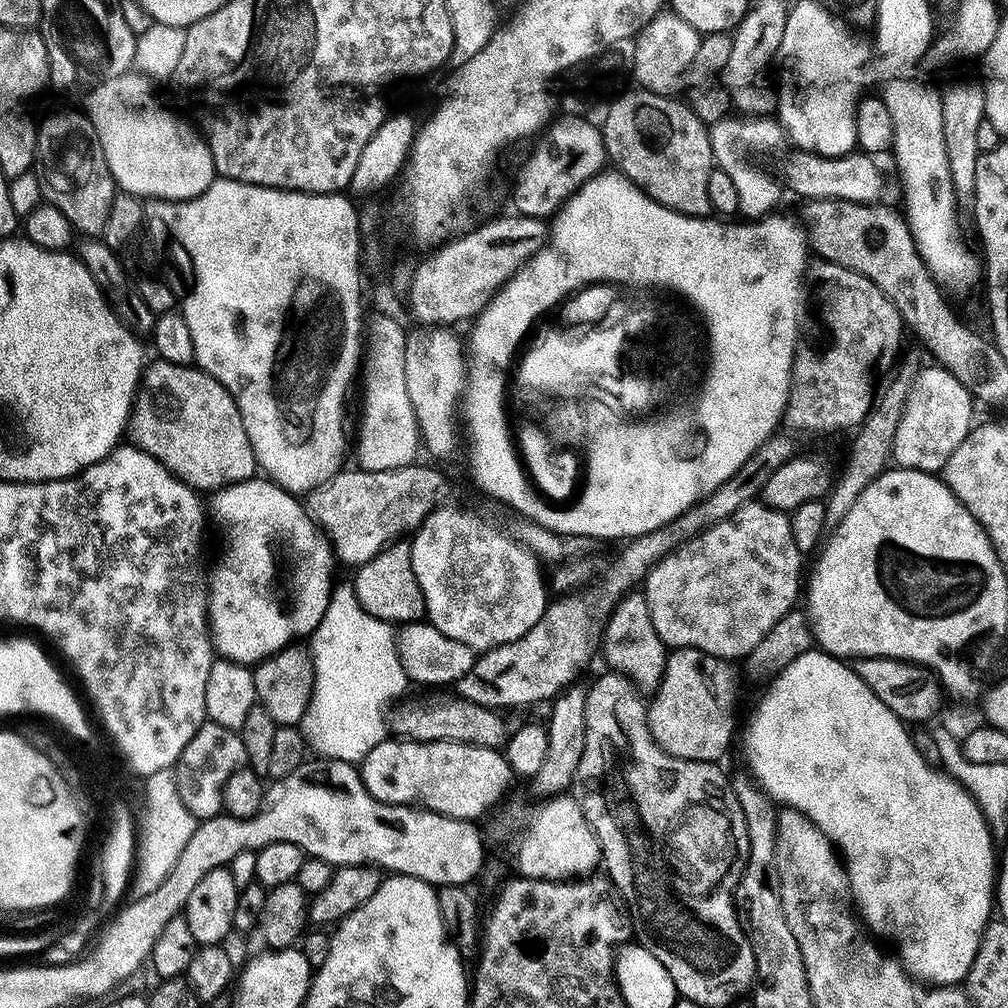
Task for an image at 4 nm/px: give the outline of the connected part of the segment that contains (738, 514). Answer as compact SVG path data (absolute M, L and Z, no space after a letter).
M745 502L730 514L730 518L683 541L675 552L658 561L644 577L642 593L649 604L654 630L669 649L697 648L706 655L740 662L779 619L797 607L796 595L802 592L802 554L794 542L791 519L763 502L755 503Z

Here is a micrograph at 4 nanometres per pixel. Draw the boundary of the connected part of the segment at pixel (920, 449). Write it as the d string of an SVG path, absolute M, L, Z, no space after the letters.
M937 364L929 365L921 367L912 381L898 430L895 431L891 457L897 467L936 474L943 471L947 459L973 427L974 397L945 368Z

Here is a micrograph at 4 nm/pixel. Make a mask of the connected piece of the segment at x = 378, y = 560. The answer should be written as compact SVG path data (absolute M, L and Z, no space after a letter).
M396 542L355 569L356 578L351 581L357 600L374 620L383 620L393 626L412 621L423 621L426 602L412 569L412 550L407 543Z

